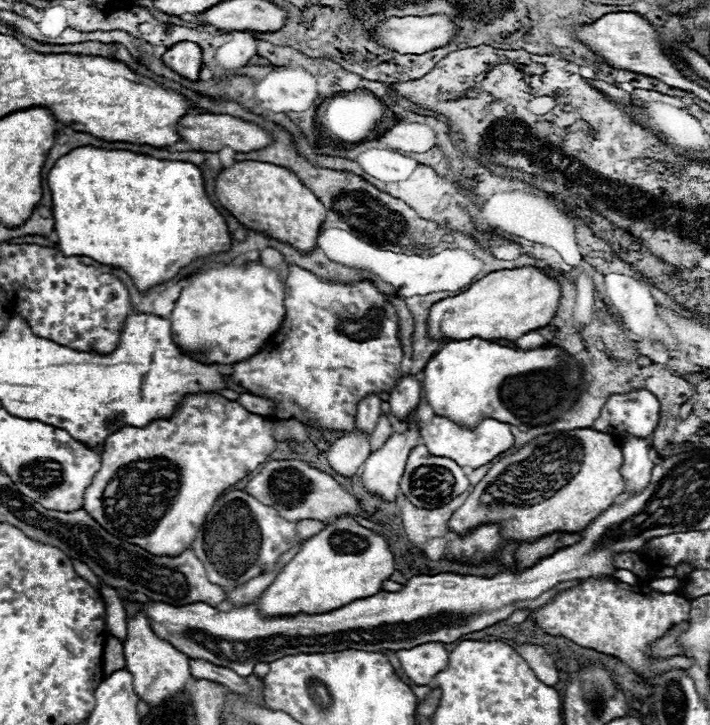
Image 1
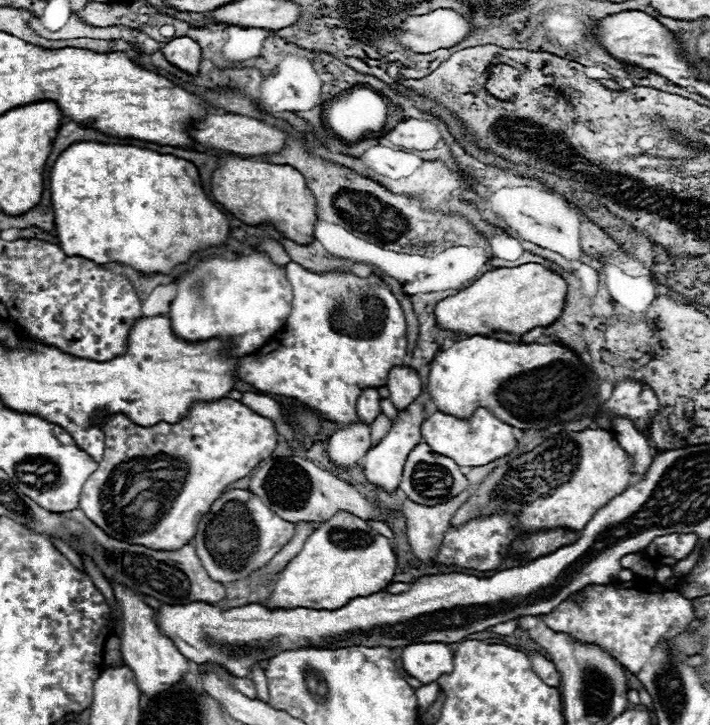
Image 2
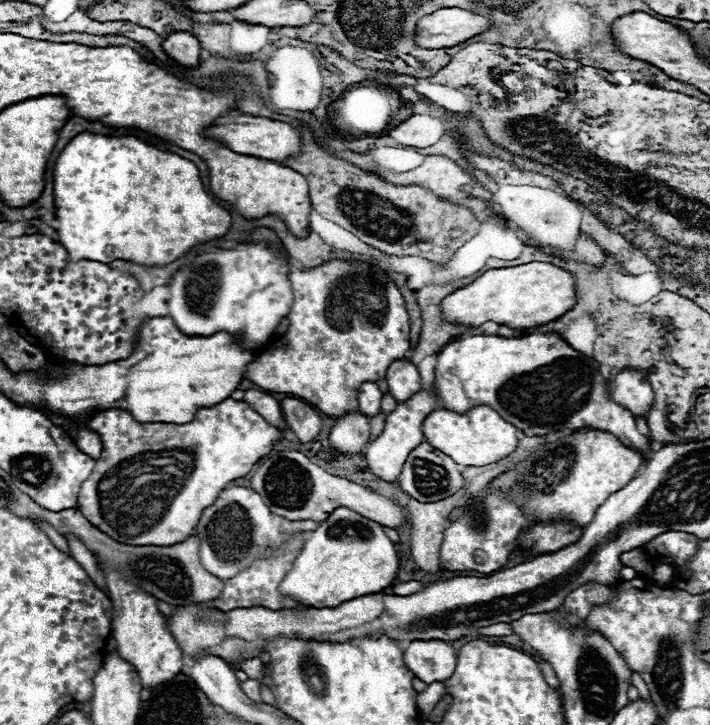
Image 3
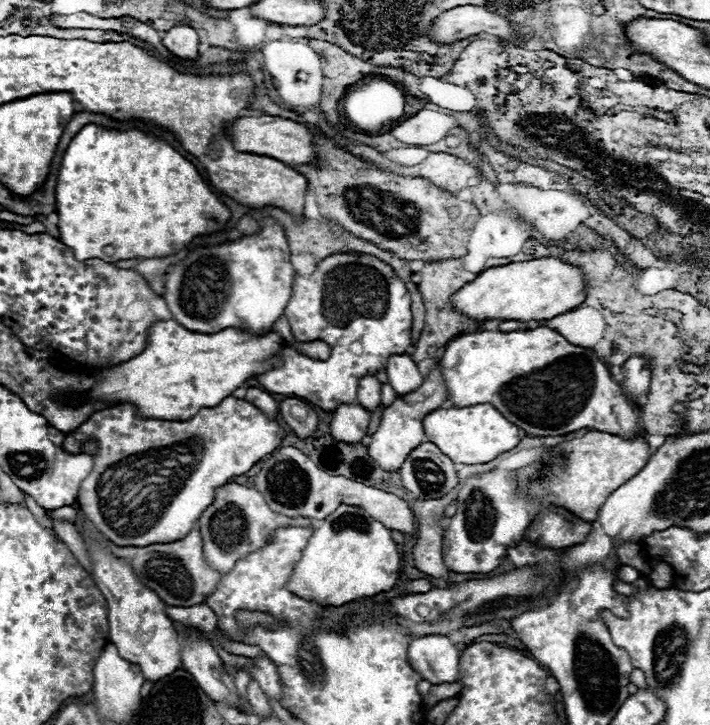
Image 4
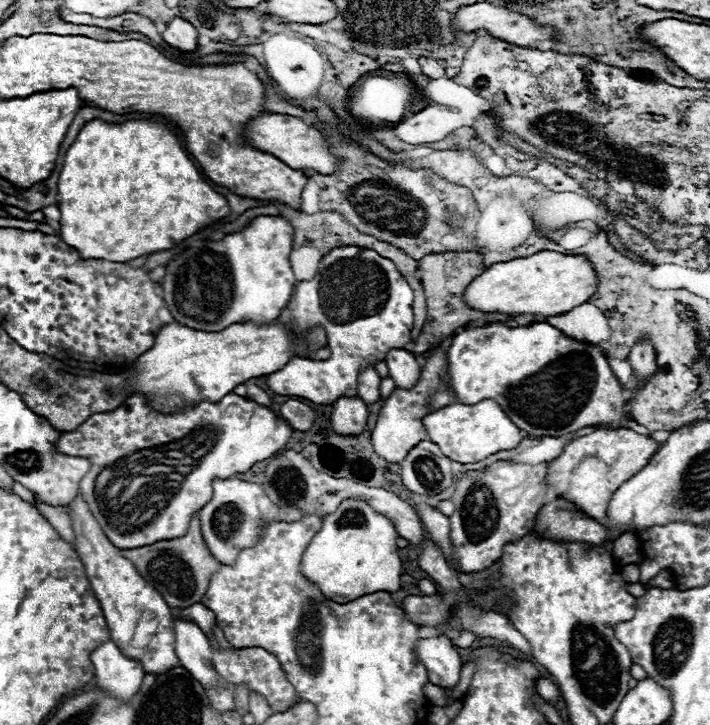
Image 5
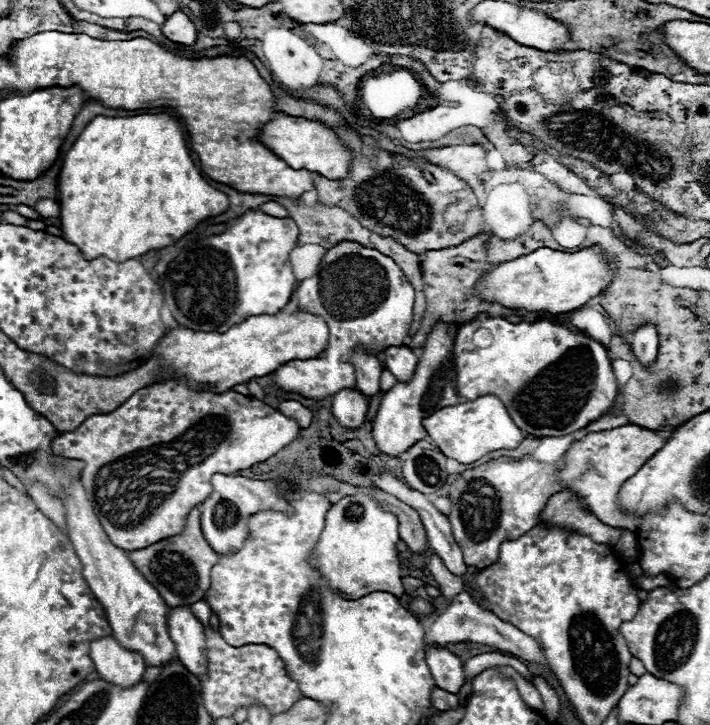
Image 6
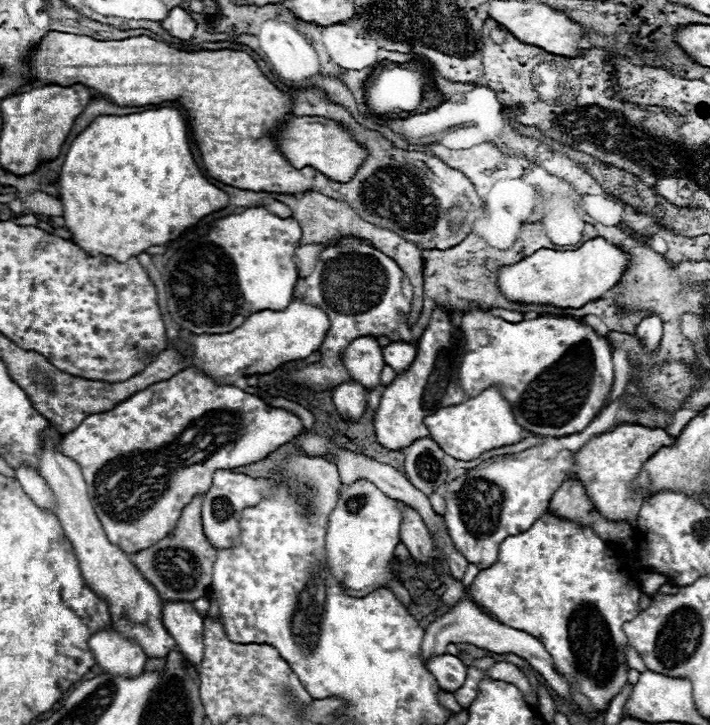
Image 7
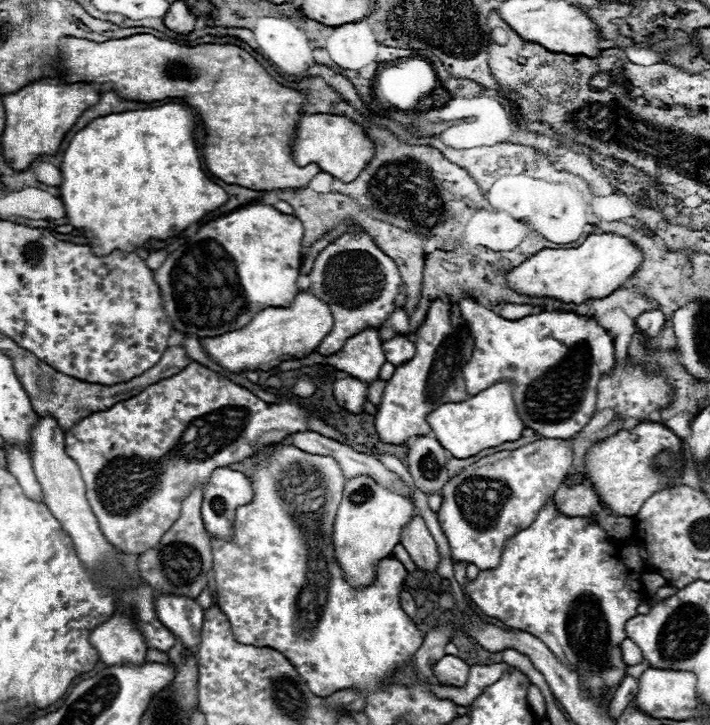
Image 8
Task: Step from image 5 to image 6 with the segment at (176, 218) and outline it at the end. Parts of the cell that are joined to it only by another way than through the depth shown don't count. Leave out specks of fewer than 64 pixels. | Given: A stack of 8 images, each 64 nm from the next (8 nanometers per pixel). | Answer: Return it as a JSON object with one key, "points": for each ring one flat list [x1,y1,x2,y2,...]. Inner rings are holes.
{"points":[[140,114,140,116,130,116,130,118,106,118,106,116,96,116,78,136,78,140,72,144,72,148,66,152,62,170,58,176,58,198,60,198,60,220,62,220,62,232,64,240,78,246,84,258,98,258,106,256,114,262,126,262,132,258,138,258,150,250,160,250,166,246,172,246,176,240,186,236,190,230,194,230,202,220,210,216,224,214,228,210,228,196,216,188,212,188,200,174,200,170,194,166,186,142,184,142,184,132,182,124,172,116,172,114]]}

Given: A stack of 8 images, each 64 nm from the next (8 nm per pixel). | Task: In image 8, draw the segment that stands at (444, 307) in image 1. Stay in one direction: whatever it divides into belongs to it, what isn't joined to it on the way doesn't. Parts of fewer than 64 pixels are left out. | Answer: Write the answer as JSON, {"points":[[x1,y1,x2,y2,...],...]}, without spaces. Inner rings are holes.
{"points":[[590,234,582,246,568,250,544,248,506,274,508,286,526,296,554,298,566,304,584,304,590,298,610,296,640,266,642,254,626,238,614,234]]}

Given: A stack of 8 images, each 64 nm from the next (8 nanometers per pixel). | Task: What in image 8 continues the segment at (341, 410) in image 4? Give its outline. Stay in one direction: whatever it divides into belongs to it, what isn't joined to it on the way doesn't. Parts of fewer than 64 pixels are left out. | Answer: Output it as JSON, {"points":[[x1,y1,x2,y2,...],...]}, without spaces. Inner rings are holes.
{"points":[[344,376,344,378,334,380,336,402,354,414,362,412,362,406,366,402,366,390,368,390,368,386,352,376]]}

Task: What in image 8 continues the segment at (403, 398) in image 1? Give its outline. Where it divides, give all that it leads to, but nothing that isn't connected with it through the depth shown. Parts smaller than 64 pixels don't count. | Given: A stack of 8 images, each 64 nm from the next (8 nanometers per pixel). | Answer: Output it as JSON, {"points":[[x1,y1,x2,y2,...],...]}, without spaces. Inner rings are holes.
{"points":[[394,336,392,340,386,340,382,344,384,348,384,356,390,364,394,366,402,366,404,362,408,362,412,356,414,356,414,342,410,342,408,338,404,336]]}

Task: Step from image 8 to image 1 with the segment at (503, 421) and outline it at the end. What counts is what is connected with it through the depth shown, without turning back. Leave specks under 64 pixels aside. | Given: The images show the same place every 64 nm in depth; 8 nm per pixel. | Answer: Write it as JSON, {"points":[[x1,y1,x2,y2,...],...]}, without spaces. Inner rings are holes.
{"points":[[434,416,432,424,420,430,420,436,428,448,428,452,432,456,442,456,442,458,450,458,454,460,458,466,462,468,480,468,484,464,488,464,490,460,494,460,498,454,506,452,508,448,512,448,514,444,514,436,510,432,510,424,498,422,494,418,486,418,480,422,480,426,476,426,474,430,466,430,460,428,458,424,454,424,448,418,442,416]]}

